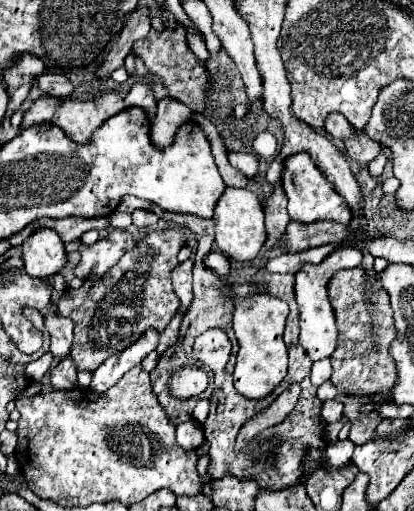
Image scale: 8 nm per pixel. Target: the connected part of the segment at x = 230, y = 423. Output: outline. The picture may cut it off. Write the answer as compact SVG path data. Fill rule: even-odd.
M206 330L194 342L194 356L204 366L208 366L212 372L218 372L214 376L214 398L210 404L210 414L208 414L206 424L204 424L206 440L212 444L212 448L210 448L210 476L220 478L224 474L230 474L230 476L238 476L238 478L250 478L250 480L256 480L260 488L276 490L276 492L280 488L292 488L304 480L302 460L308 458L308 470L314 472L314 468L320 468L324 464L324 450L328 446L328 442L324 438L326 420L320 416L322 402L316 396L316 386L310 382L312 360L306 356L306 352L300 344L290 346L290 350L288 350L290 352L288 374L274 392L280 394L282 390L288 388L290 382L298 382L302 386L302 394L298 398L298 404L286 416L286 420L282 420L278 426L268 428L266 432L260 432L258 436L254 436L254 440L250 440L250 444L246 448L234 450L236 436L238 436L242 424L246 424L246 420L250 416L256 416L258 412L262 412L262 408L268 408L274 402L274 398L268 396L266 400L262 398L260 402L254 402L254 400L242 398L236 392L236 388L232 384L232 374L228 374L225 370L226 362L230 358L230 348L232 346L230 346L230 340L228 340L224 330ZM212 344L226 344L226 346L212 346Z

